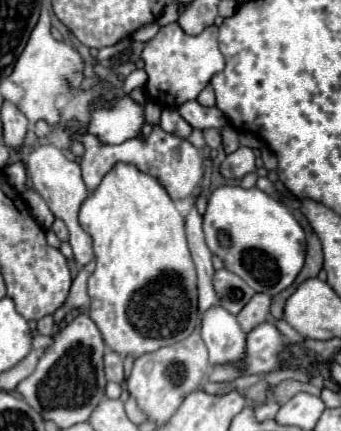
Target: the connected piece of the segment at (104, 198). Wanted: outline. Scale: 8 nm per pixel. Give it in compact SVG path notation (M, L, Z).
M115 163L97 189L83 201L79 223L91 235L95 249L95 271L89 277L89 317L95 321L109 349L121 357L141 357L143 353L183 341L195 331L199 317L195 303L195 265L191 263L185 239L185 221L155 177L131 163Z

